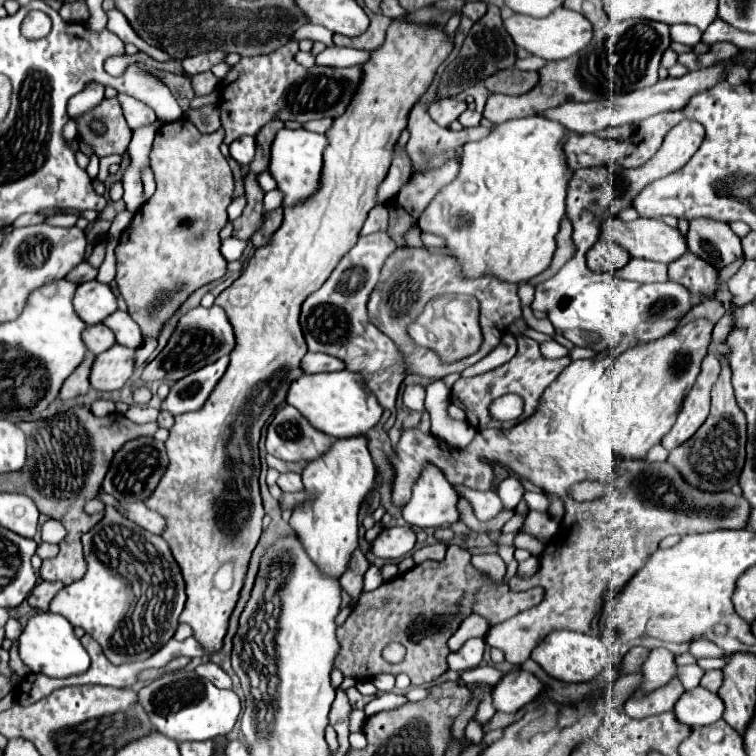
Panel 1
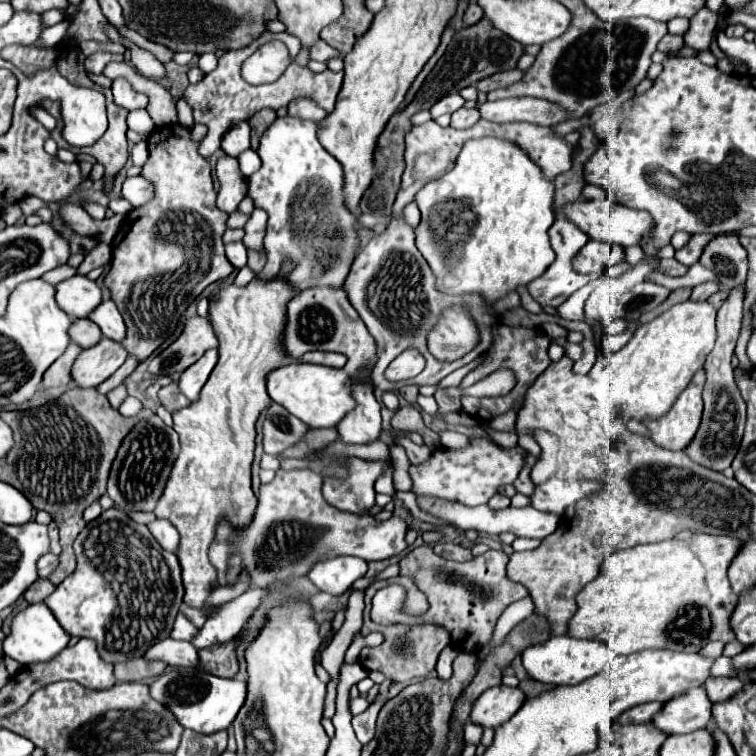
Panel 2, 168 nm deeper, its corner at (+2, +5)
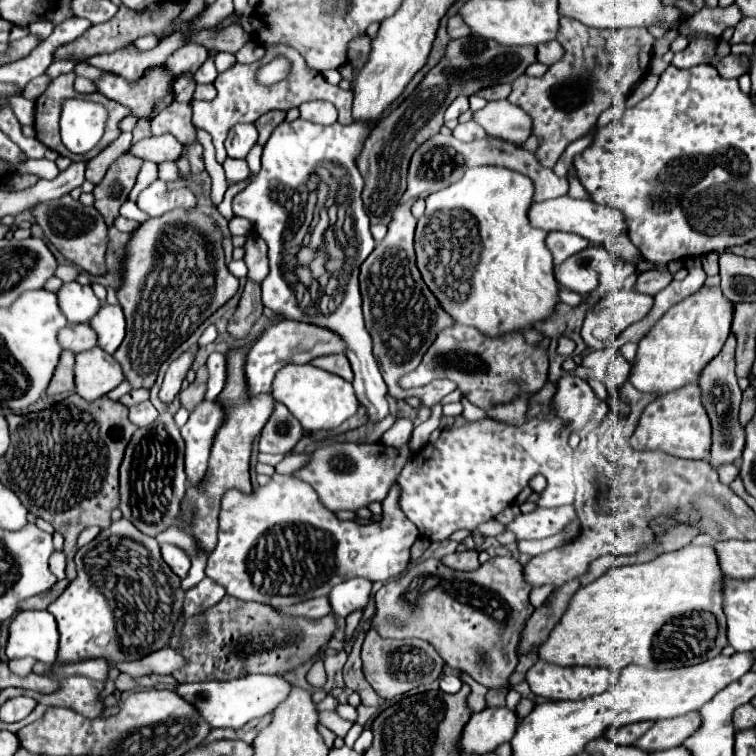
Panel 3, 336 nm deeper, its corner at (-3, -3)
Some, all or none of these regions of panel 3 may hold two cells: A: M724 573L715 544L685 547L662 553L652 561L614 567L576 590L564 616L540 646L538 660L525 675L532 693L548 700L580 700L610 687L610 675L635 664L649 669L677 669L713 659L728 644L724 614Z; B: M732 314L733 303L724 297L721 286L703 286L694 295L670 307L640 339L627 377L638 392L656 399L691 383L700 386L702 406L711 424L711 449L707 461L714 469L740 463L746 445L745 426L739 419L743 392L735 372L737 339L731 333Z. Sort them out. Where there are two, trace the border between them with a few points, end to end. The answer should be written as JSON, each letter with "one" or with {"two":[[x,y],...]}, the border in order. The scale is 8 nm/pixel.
{"A":{"two":[[538,658],[541,657],[556,664],[605,666],[609,669]]},"B":{"two":[[730,332],[719,352],[699,375],[697,382]]}}

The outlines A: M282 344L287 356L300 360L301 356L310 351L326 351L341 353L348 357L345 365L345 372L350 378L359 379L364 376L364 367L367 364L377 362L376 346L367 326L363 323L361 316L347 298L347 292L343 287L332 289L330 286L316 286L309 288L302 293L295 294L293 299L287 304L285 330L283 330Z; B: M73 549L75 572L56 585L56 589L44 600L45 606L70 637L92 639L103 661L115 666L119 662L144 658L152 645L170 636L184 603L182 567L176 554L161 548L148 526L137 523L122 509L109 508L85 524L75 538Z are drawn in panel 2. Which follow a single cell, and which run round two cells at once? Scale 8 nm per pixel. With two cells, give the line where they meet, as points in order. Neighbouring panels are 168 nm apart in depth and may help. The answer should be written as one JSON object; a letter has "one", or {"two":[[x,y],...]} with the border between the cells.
{"A":"one","B":"one"}

